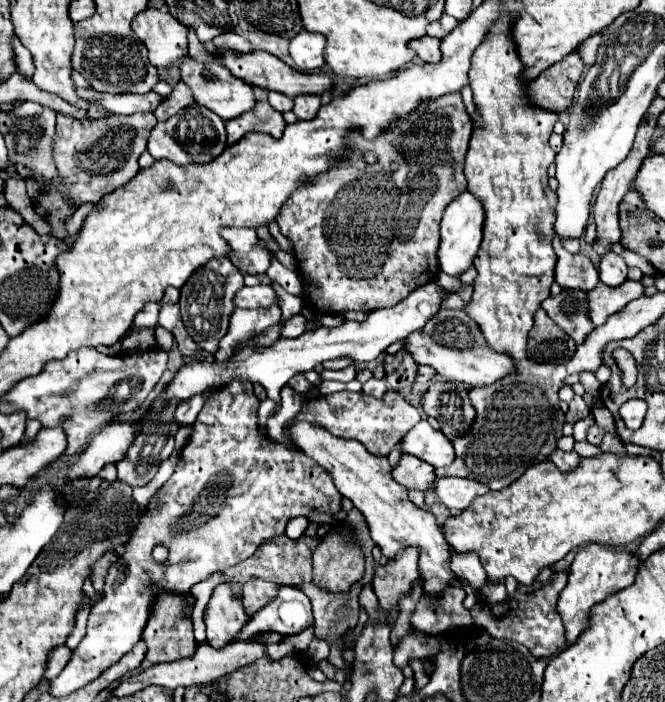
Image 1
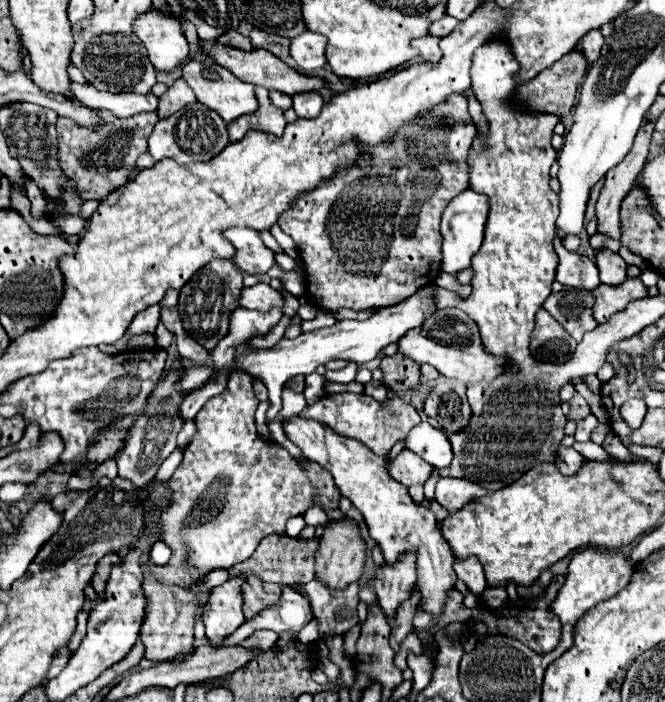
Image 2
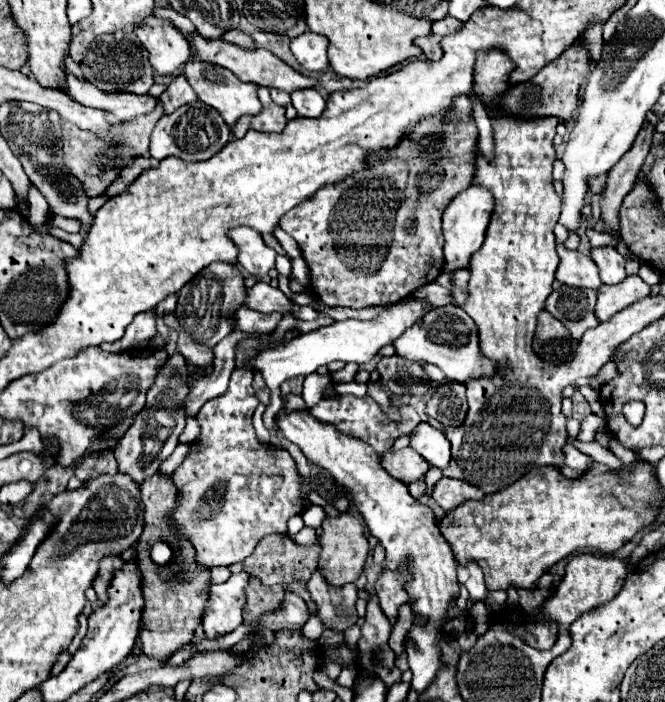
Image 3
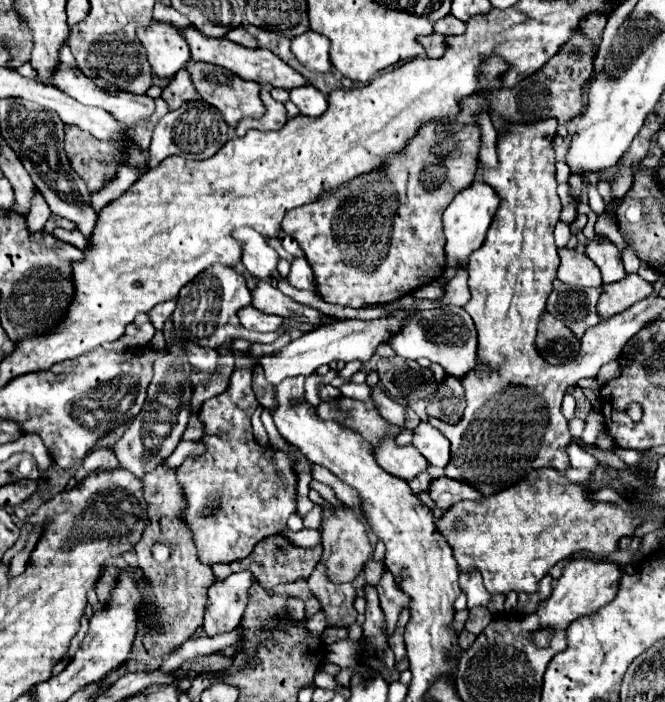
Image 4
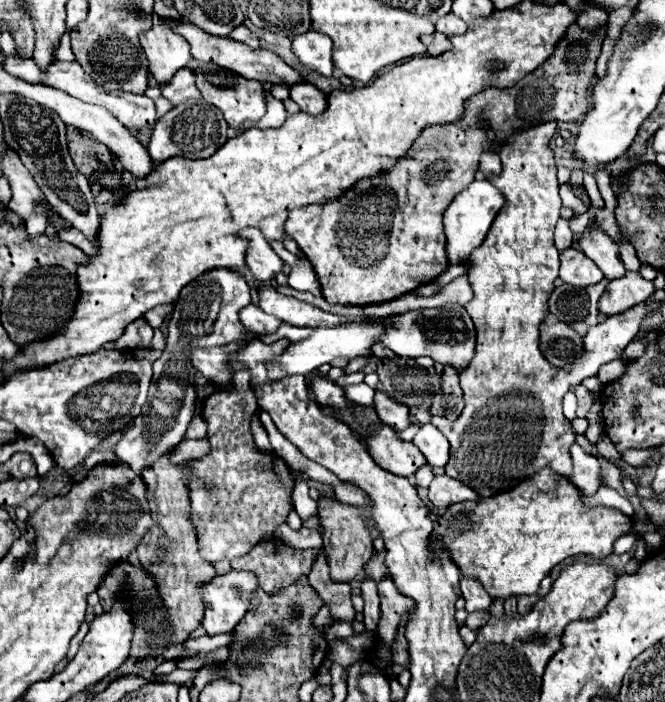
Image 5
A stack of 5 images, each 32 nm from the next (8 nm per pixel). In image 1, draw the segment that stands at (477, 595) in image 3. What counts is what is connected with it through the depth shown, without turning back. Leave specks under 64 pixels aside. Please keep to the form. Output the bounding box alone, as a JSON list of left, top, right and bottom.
[450,552,486,590]

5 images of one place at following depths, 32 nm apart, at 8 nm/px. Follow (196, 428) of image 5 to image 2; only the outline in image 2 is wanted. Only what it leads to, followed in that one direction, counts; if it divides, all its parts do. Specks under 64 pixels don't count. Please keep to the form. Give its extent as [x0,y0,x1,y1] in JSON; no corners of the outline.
[177,421,196,448]

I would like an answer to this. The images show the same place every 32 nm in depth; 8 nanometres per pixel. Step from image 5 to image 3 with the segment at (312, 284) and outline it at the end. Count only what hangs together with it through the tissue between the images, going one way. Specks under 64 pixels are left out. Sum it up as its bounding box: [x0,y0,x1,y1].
[292,258,308,288]

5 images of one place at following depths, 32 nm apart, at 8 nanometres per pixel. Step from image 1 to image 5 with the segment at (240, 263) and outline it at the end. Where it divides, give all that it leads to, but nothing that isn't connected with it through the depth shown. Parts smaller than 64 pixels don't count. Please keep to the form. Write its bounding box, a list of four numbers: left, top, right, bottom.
[236,228,282,282]

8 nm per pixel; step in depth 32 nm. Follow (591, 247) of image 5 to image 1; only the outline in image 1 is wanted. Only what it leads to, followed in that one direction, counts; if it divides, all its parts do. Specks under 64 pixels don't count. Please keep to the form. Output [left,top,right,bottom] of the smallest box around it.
[598,252,628,286]

